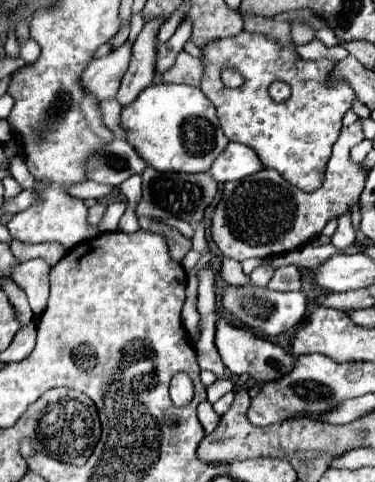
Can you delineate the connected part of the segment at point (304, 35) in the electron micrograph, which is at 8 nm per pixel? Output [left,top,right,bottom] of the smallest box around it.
[291,21,316,45]

